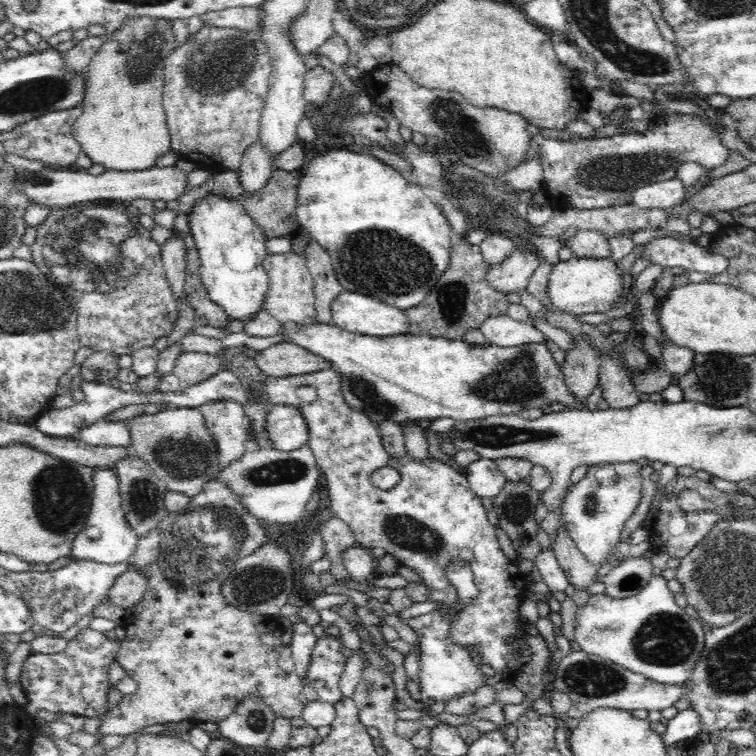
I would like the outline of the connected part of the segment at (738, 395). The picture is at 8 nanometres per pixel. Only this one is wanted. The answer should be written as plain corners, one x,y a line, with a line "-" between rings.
708,353
696,355
692,370
678,378
677,385
683,390
684,400
701,402
714,408
747,406
749,387
748,359
743,356

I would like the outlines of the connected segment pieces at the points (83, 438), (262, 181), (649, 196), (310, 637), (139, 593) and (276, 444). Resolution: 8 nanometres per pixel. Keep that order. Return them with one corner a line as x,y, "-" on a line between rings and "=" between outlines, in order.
99,421
80,430
77,440
94,447
131,447
128,428
122,422
=
259,138
243,154
238,171
243,188
241,198
264,188
267,180
270,180
270,177
276,172
=
674,177
670,180
660,181
637,188
632,192
630,203
639,205
639,208
673,208
679,200
684,198
687,187
=
304,621
289,626
293,628
293,636
290,644
291,656
294,660
292,672
305,681
306,672
308,672
308,666
310,666
312,648
316,644
317,636
314,635
312,626
=
132,565
123,575
120,575
108,591
107,600
112,606
131,609
145,593
145,574
=
273,407
265,416
269,445
276,451
291,452
309,445
308,423
293,407

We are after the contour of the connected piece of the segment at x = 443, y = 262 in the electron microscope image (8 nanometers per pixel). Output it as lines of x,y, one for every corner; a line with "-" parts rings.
330,150
320,154
300,173
295,206
299,228
328,251
344,291
372,296
403,311
427,298
428,292
447,271
456,237
446,216
432,204
422,188
410,184
400,172
380,159
350,150

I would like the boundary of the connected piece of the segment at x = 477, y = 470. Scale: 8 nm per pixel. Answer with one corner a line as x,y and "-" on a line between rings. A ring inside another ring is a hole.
480,459
467,467
466,479
470,484
470,490
480,499
494,499
505,488
508,480
498,469
494,461

